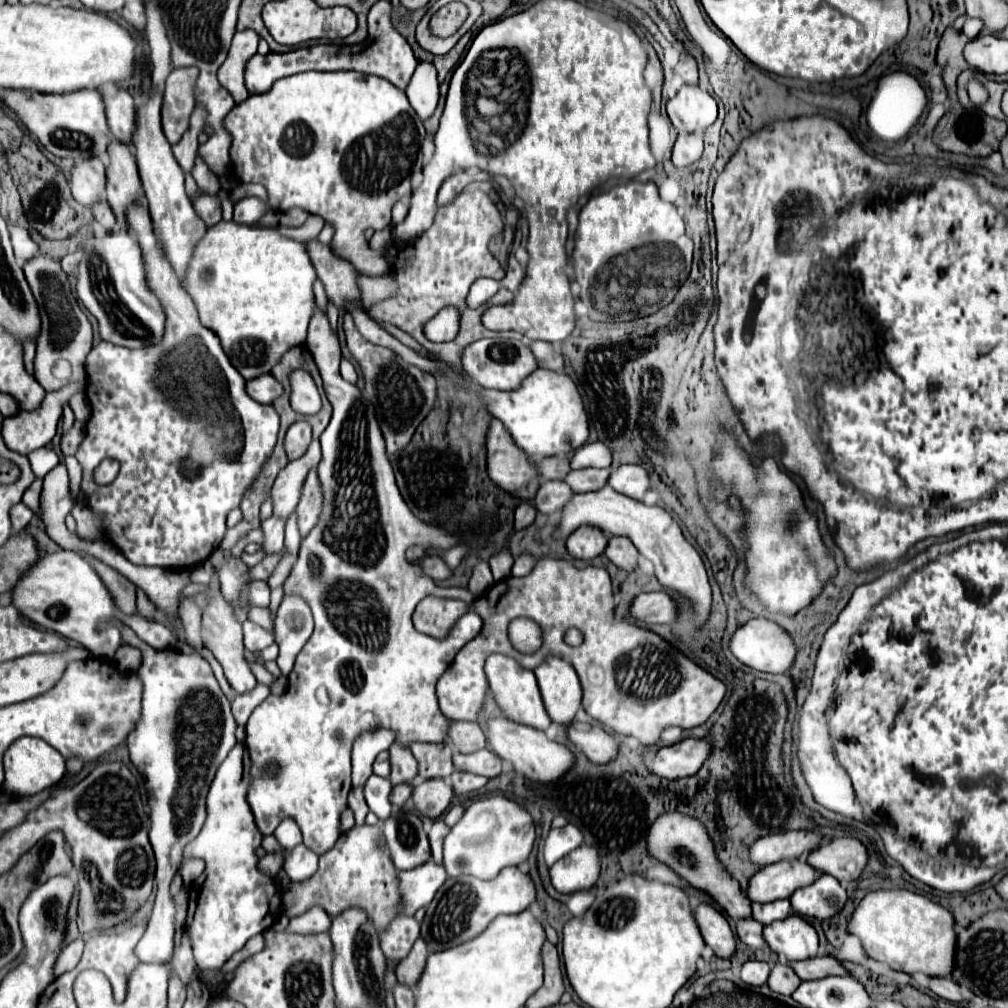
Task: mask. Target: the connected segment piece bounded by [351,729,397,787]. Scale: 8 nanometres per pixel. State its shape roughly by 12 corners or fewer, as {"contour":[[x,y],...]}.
{"contour":[[387,729],[363,731],[353,741],[353,785],[363,787],[381,751],[395,741]]}

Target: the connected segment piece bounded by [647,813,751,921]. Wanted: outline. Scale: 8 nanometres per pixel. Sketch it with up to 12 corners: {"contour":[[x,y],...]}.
{"contour":[[665,813],[649,853],[703,889],[733,921],[751,901],[715,859],[697,819]]}

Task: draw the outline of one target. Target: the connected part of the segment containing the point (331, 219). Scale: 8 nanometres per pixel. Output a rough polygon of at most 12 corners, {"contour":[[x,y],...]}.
{"contour":[[297,73],[223,119],[273,211],[361,275],[423,167],[405,91]]}

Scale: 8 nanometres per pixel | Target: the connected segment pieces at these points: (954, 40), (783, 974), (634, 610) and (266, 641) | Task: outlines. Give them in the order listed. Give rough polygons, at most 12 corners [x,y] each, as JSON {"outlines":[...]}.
{"outlines":[[[949,27],[937,49],[949,99],[955,81],[967,69],[963,47],[967,37]],[[777,963],[769,975],[769,989],[793,995],[801,979],[791,967]],[[665,593],[631,601],[635,621],[651,627],[673,623],[677,605]],[[243,623],[247,651],[261,651],[273,643],[263,627]]]}

